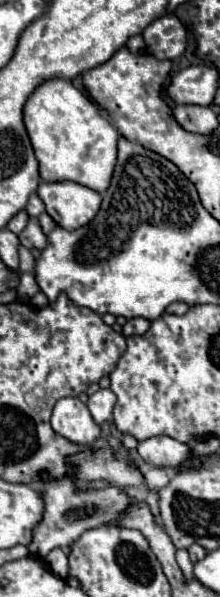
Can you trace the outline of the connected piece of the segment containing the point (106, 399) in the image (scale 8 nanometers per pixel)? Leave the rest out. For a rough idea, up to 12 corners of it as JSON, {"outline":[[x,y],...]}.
{"outline":[[98,390],[90,396],[88,410],[96,424],[112,416],[116,394]]}

